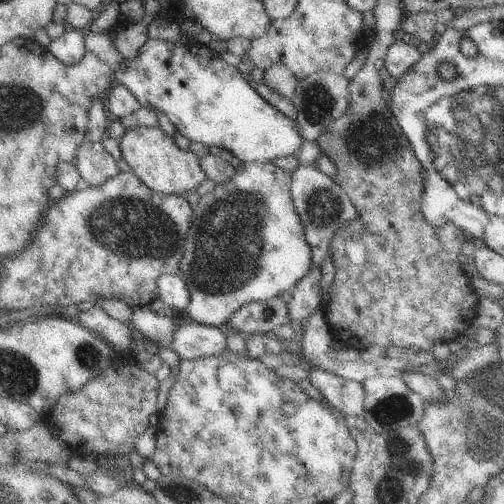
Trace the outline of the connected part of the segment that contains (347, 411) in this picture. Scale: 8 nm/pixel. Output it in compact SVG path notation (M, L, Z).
M312 369L307 379L320 390L327 400L326 404L339 410L346 418L364 418L366 393L363 383L322 369Z

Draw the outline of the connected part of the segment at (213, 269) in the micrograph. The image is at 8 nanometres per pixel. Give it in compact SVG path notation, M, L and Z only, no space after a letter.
M246 161L231 179L202 195L193 207L193 222L184 240L179 274L187 284L189 303L183 318L225 328L231 314L244 303L280 297L304 278L311 268L312 249L305 237L304 223L291 197L293 175L272 163Z

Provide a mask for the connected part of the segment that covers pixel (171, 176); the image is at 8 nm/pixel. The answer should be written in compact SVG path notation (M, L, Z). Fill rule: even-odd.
M132 127L118 140L122 158L126 160L137 177L149 188L162 195L180 195L188 190L197 190L207 179L199 158L185 151L174 138L158 127Z

